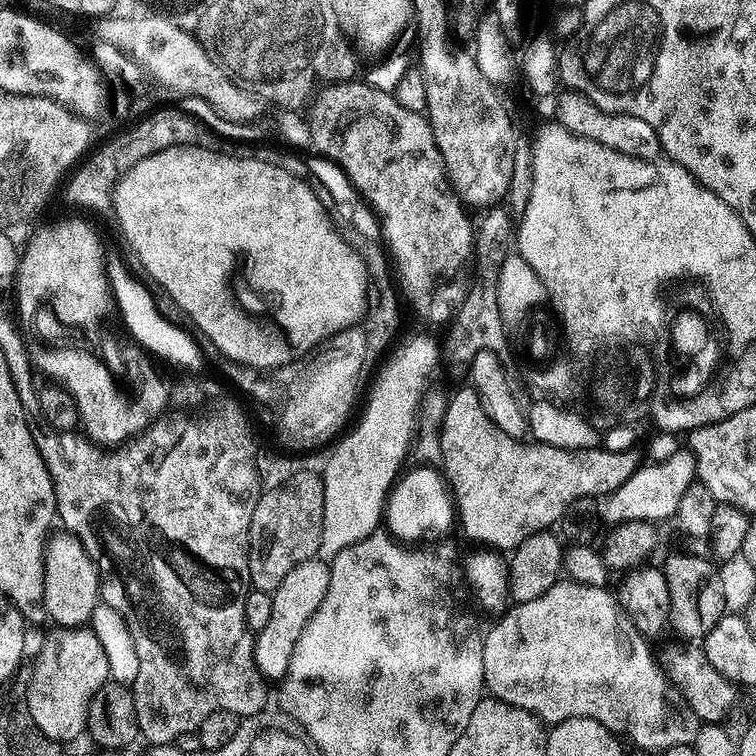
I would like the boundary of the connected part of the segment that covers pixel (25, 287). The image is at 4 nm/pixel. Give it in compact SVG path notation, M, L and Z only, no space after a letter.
M72 216L69 220L56 220L53 224L44 224L32 237L28 240L28 245L23 245L22 255L18 260L16 270L16 278L14 281L14 293L16 292L16 304L18 309L18 320L28 320L28 308L36 308L36 300L44 300L44 304L56 304L56 308L60 308L60 316L64 316L64 320L72 320L72 324L80 324L80 320L94 320L98 314L102 313L104 307L109 306L113 299L112 291L108 285L108 278L105 272L105 255L106 248L100 245L100 236L87 224L84 220L79 220L78 217Z

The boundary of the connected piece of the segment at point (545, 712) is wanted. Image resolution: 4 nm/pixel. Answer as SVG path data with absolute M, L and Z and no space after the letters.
M561 578L557 580L546 594L541 594L539 598L533 598L531 602L522 602L521 604L512 604L499 617L500 620L492 629L487 629L484 637L484 649L482 650L482 670L484 671L484 687L495 699L506 702L510 706L518 706L522 710L534 713L545 725L560 724L566 718L594 718L594 722L602 722L611 732L625 741L633 740L640 748L657 748L663 750L670 746L682 746L683 744L695 745L696 735L701 726L701 721L694 714L694 710L688 705L688 699L682 695L673 695L670 691L670 681L661 665L652 657L649 641L643 636L633 635L626 627L622 619L622 609L618 603L617 597L608 593L607 587L595 588L585 584L577 584L571 578Z

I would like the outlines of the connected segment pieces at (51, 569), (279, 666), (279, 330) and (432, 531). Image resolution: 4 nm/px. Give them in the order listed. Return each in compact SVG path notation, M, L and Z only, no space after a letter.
M71 534L53 535L44 556L44 605L48 620L64 630L80 630L91 621L100 599L100 576L82 542Z
M317 558L298 562L298 566L294 566L294 570L290 570L290 574L286 574L286 578L282 578L282 582L278 582L278 586L271 592L274 607L270 613L270 623L262 626L262 630L254 636L256 665L265 681L280 682L288 675L296 643L302 638L304 627L322 606L329 586L330 567L325 561Z
M178 146L162 150L158 154L150 154L150 158L142 158L142 162L138 162L120 177L112 190L111 211L116 212L120 232L124 235L125 242L132 247L133 254L140 259L141 266L148 271L149 278L157 280L164 287L161 289L167 296L174 298L185 317L188 315L200 327L201 334L225 356L225 361L239 364L248 370L283 368L285 364L299 360L301 356L307 356L312 349L330 339L334 333L359 325L364 318L364 311L367 308L368 276L362 258L352 250L339 231L336 233L332 229L333 217L319 204L309 181L288 174L282 170L282 166L271 159L242 154L228 156L217 149L198 146Z
M416 468L403 473L393 485L385 504L384 524L393 539L416 544L424 538L444 535L456 522L456 507L445 477L436 469Z

